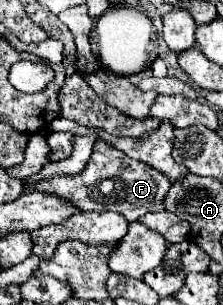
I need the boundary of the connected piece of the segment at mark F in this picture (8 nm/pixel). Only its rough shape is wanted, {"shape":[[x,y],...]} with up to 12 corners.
{"shape":[[101,139],[85,171],[37,191],[127,221],[163,211],[171,181]]}

